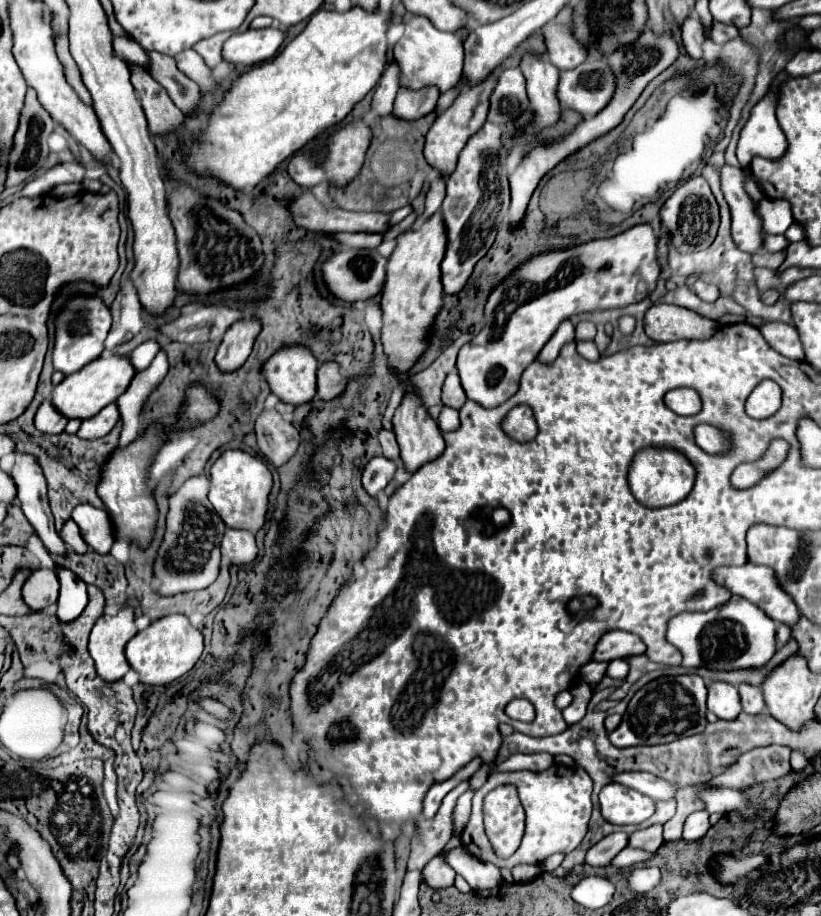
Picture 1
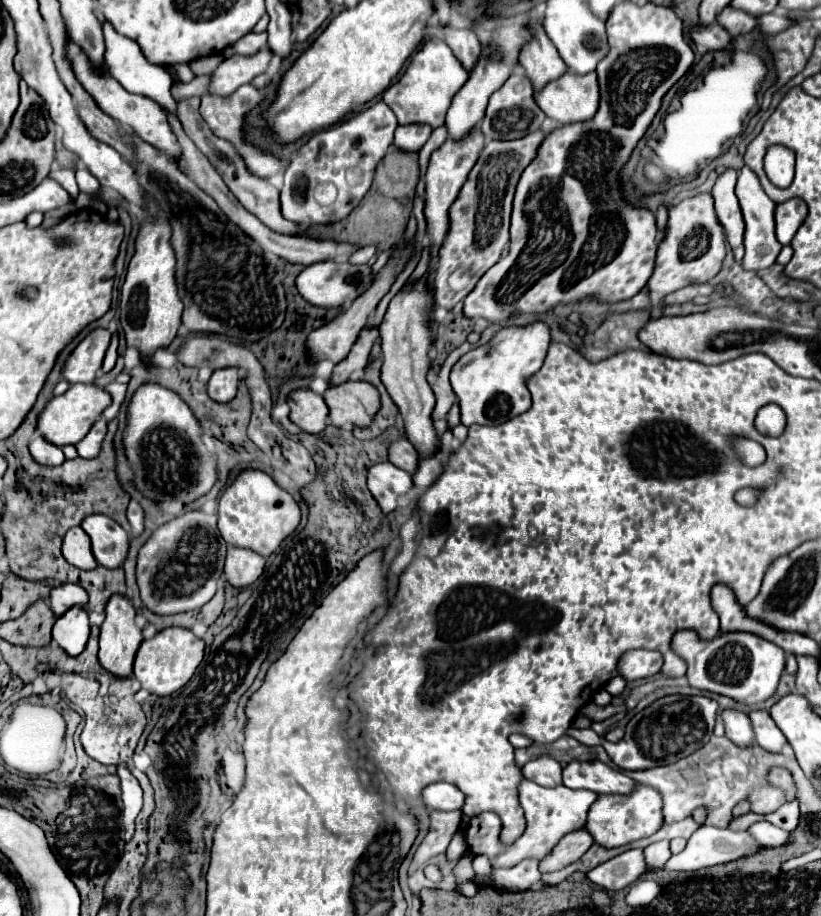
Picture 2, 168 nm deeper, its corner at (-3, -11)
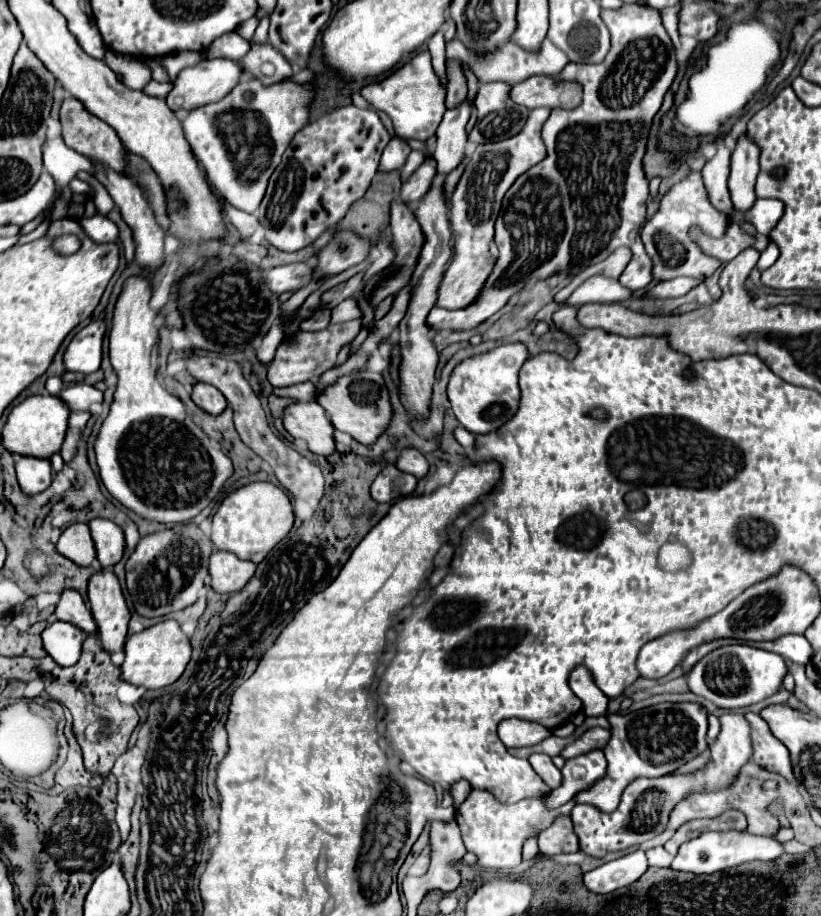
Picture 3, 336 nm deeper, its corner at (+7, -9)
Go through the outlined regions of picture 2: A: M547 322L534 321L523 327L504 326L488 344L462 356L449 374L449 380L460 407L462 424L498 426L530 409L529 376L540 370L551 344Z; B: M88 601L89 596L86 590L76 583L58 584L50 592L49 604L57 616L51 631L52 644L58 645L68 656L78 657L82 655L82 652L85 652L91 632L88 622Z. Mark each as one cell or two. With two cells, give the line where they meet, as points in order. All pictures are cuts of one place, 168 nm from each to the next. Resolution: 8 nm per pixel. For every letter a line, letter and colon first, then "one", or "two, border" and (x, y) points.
A: one
B: two, border (86, 609), (79, 606), (70, 607), (57, 617)

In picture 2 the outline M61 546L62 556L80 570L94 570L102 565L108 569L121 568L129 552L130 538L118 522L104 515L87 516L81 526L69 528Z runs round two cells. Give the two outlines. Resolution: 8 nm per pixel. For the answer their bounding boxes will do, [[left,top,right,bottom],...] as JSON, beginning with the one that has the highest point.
[[81,515,130,568],[61,526,99,570]]

